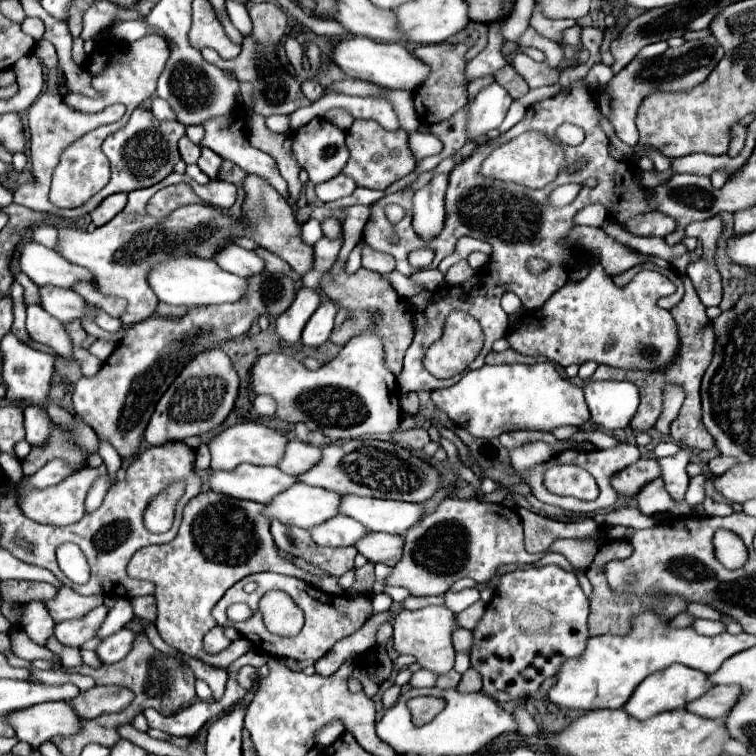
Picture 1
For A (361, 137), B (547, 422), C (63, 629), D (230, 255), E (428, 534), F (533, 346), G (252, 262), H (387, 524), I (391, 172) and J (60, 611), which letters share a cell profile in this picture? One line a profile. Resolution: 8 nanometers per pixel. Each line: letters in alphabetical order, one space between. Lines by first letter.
A I
B
C
D G
E
F
H
J

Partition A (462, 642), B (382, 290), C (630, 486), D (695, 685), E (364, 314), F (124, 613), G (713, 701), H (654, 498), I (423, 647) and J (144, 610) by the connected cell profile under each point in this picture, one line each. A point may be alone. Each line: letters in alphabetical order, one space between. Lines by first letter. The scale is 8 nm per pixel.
A
B E
C
D
F
G
H
I
J

